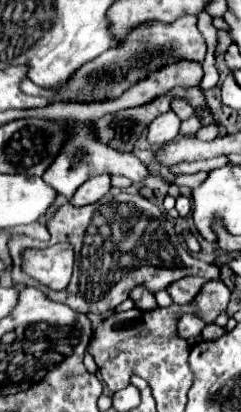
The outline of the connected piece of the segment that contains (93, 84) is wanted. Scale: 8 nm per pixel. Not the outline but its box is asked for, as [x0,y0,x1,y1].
[56,16,206,102]

